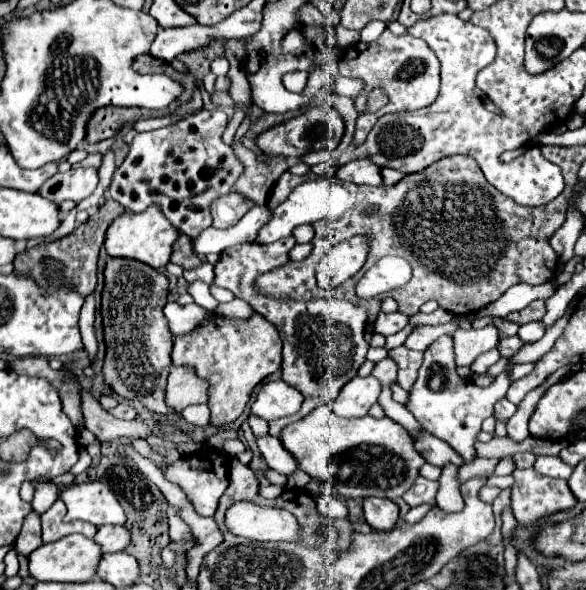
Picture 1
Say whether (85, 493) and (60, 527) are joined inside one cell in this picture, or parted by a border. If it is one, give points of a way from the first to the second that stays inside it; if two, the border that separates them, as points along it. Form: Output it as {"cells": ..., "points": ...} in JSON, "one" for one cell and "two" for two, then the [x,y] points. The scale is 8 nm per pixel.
{"cells":"two","points":[[57,499],[60,499],[66,505],[67,521],[83,520],[97,527]]}

